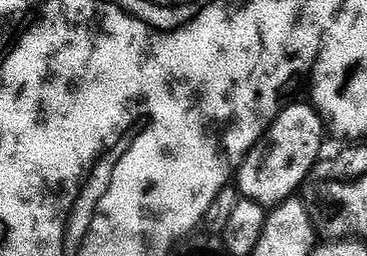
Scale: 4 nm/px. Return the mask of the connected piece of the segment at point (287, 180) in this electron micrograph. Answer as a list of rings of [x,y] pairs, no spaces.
[[[311,103],[281,107],[271,126],[238,166],[234,180],[237,180],[235,183],[241,197],[258,202],[266,210],[293,199],[312,168],[314,172],[322,160],[320,151],[324,148],[324,132],[326,136],[326,121]]]

